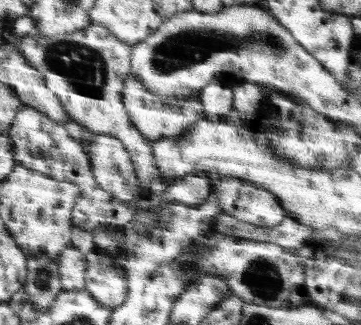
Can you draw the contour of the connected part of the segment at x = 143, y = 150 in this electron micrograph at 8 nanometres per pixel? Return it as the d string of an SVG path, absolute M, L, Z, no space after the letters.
M90 24L83 30L65 34L29 31L17 50L42 74L46 87L57 95L71 120L94 133L114 136L125 145L141 189L145 188L151 194L163 194L169 188L158 171L153 142L131 122L125 107L122 90L129 79L133 46L121 42L106 27Z

